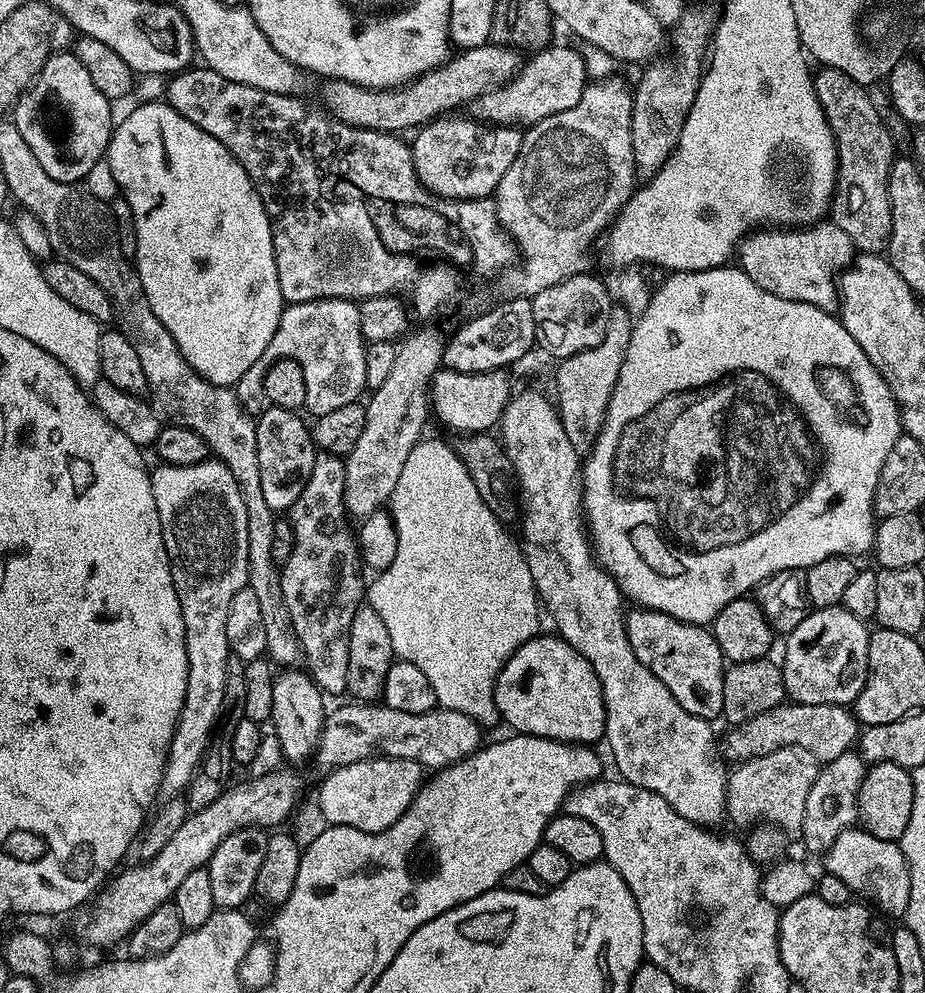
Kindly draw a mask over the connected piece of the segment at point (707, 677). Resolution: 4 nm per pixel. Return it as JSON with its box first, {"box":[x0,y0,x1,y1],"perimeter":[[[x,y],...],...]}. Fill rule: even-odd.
{"box":[624,607,726,722],"perimeter":[[[637,607],[627,613],[624,629],[630,646],[642,662],[674,694],[678,706],[690,714],[709,722],[723,717],[724,670],[726,661],[718,642],[707,627],[688,624],[665,612],[653,612],[650,608]]]}

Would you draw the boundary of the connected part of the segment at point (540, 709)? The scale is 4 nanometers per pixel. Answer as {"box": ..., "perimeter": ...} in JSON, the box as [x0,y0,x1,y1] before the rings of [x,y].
{"box":[492,634,606,746],"perimeter":[[[537,634],[521,648],[517,648],[496,676],[492,697],[496,703],[499,719],[505,720],[512,727],[511,731],[516,734],[541,736],[547,740],[558,740],[581,746],[595,745],[595,740],[603,741],[606,736],[604,731],[606,710],[598,674],[594,674],[590,662],[586,662],[586,658],[582,658],[582,654],[578,654],[574,646],[561,640],[559,635],[544,635]]]}

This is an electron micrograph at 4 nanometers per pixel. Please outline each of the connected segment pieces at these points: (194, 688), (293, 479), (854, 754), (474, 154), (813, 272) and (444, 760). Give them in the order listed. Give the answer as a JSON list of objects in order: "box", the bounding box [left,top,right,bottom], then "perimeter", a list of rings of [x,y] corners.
[{"box":[151,458,248,798],"perimeter":[[[209,458],[194,466],[160,464],[151,469],[152,493],[158,506],[164,548],[172,564],[172,581],[182,606],[182,622],[186,622],[186,698],[182,702],[180,717],[168,747],[168,761],[164,764],[164,777],[159,795],[176,798],[187,789],[196,775],[201,760],[212,742],[214,733],[226,708],[226,666],[230,655],[226,642],[226,614],[234,594],[248,586],[248,531],[246,530],[246,502],[242,502],[240,484],[220,460]]]},{"box":[256,407,318,514],"perimeter":[[[265,407],[256,420],[258,446],[258,479],[262,481],[262,498],[277,514],[287,513],[298,502],[298,494],[306,486],[314,470],[318,450],[312,442],[309,425],[304,425],[299,411],[291,408]]]},{"box":[800,750,866,853],"perimeter":[[[856,750],[842,753],[817,771],[816,781],[806,798],[806,814],[800,831],[800,836],[804,838],[804,844],[810,851],[825,853],[842,831],[857,823],[858,790],[862,786],[865,771],[866,761]]]},{"box":[410,118,524,200],"perimeter":[[[436,118],[415,133],[416,141],[411,141],[410,147],[416,176],[429,192],[433,192],[435,196],[445,196],[447,200],[479,200],[491,197],[502,182],[506,170],[510,170],[514,158],[518,158],[518,150],[524,141],[521,129],[516,126],[489,126],[479,118],[446,119],[450,118]]]},{"box":[738,222,854,313],"perimeter":[[[835,222],[800,226],[795,230],[781,230],[776,226],[756,230],[741,239],[738,256],[739,252],[739,267],[762,290],[778,298],[813,304],[830,313],[838,308],[838,273],[854,260],[850,238]]]},{"box":[314,702,481,774],"perimeter":[[[347,702],[341,708],[336,708],[327,713],[324,718],[324,729],[320,732],[320,741],[316,743],[314,761],[321,768],[321,773],[327,774],[334,768],[350,766],[350,762],[362,762],[378,756],[386,756],[390,760],[412,760],[424,770],[439,770],[465,760],[481,747],[481,725],[466,714],[455,712],[449,708],[435,707],[430,712],[414,714],[394,710],[387,706],[372,708],[368,702]]]}]

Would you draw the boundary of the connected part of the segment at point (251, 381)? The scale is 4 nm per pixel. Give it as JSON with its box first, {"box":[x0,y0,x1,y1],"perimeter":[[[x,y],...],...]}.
{"box":[234,300,366,414],"perimeter":[[[311,300],[301,304],[289,304],[278,318],[274,338],[270,338],[270,342],[266,342],[266,350],[262,350],[262,358],[258,358],[258,362],[254,362],[254,366],[250,366],[250,370],[246,370],[246,374],[242,374],[242,378],[238,378],[238,382],[234,386],[238,402],[249,414],[259,413],[265,407],[264,379],[266,378],[266,370],[270,370],[270,366],[279,360],[298,360],[301,362],[312,360],[313,366],[320,371],[320,400],[324,406],[335,406],[355,401],[359,397],[356,395],[362,390],[365,391],[366,388],[365,347],[366,341],[360,327],[360,309],[353,301]]]}

